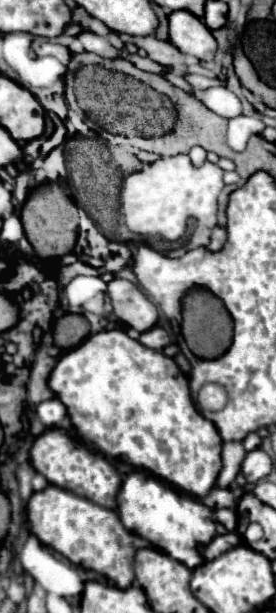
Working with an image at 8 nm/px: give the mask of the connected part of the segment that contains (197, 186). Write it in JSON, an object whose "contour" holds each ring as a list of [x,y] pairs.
{"contour":[[[184,153],[160,157],[154,163],[142,163],[140,171],[126,175],[122,181],[120,201],[126,225],[134,233],[166,241],[180,239],[190,217],[196,217],[206,227],[214,227],[218,207],[216,199],[224,187],[222,175],[224,171],[218,165],[204,161],[196,167]]]}

